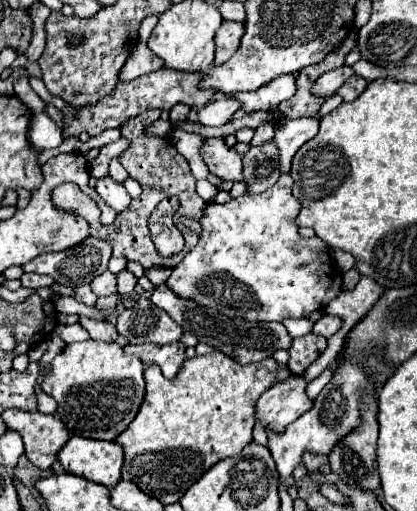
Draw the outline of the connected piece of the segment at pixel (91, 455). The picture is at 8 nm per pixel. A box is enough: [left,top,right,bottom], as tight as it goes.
[57,436,123,488]

